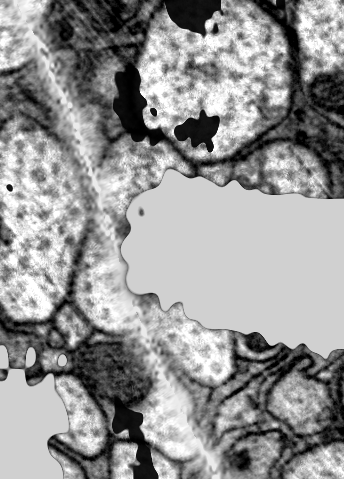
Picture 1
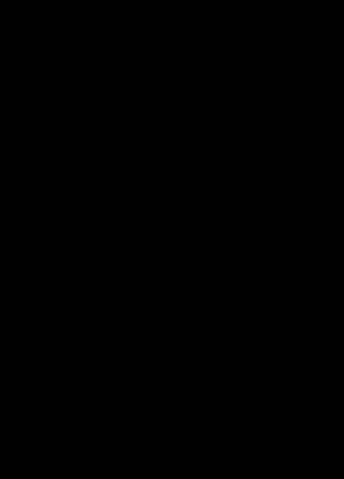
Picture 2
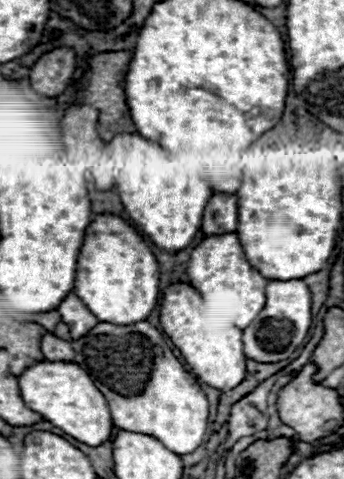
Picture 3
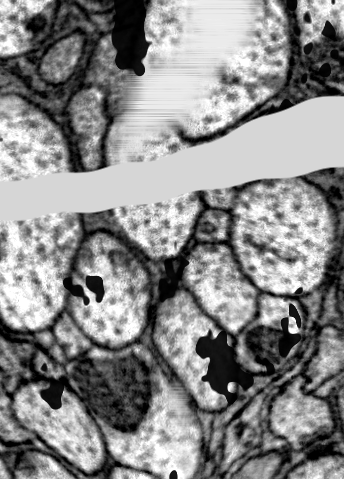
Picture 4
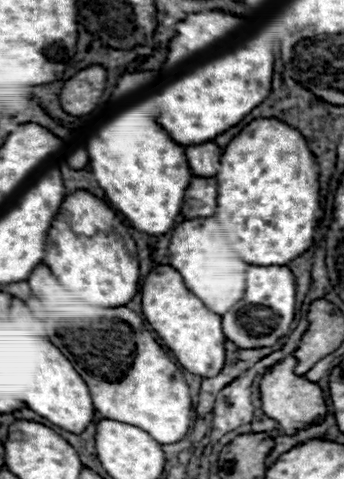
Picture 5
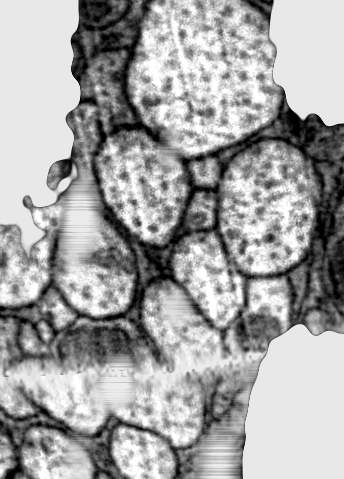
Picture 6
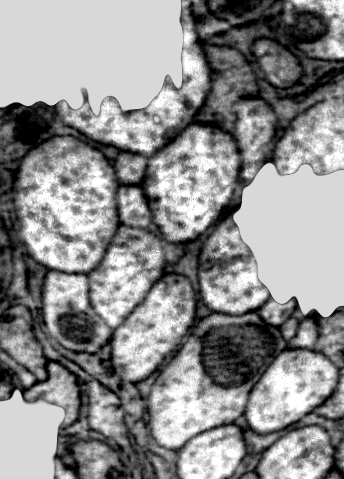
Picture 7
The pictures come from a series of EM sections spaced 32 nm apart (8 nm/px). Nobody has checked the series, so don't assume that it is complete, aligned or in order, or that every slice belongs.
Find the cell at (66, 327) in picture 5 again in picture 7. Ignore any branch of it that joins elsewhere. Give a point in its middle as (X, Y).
(206, 386)

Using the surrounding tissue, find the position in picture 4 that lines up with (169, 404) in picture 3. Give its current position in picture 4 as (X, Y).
(165, 440)

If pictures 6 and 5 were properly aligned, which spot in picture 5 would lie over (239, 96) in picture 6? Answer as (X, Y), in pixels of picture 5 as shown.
(227, 69)

